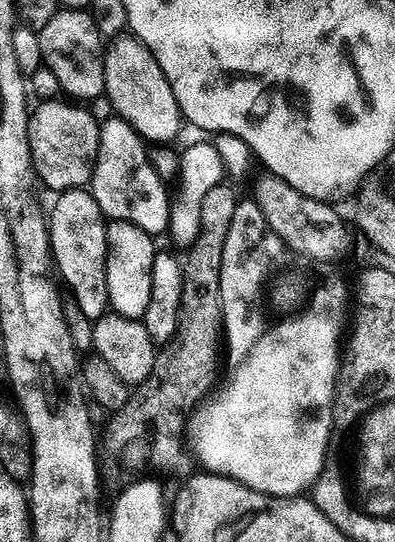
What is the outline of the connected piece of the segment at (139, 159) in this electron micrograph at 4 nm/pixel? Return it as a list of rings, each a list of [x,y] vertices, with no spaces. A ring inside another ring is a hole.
[[[117,115],[103,121],[90,181],[92,197],[102,214],[109,221],[130,222],[153,234],[167,233],[170,193],[164,188],[167,188],[165,181],[160,180],[150,164],[144,137]]]

